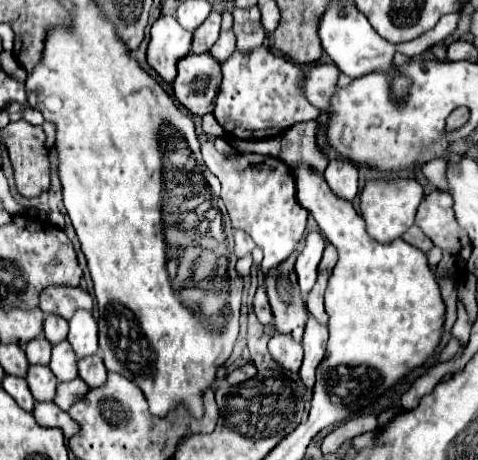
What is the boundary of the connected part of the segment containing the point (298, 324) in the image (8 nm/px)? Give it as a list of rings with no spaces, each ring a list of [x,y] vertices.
[[[294,251],[286,261],[282,261],[274,279],[266,279],[266,293],[274,313],[274,325],[278,333],[288,333],[296,341],[302,341],[304,325],[308,319],[308,311],[302,303],[294,263],[298,259],[298,251]]]

